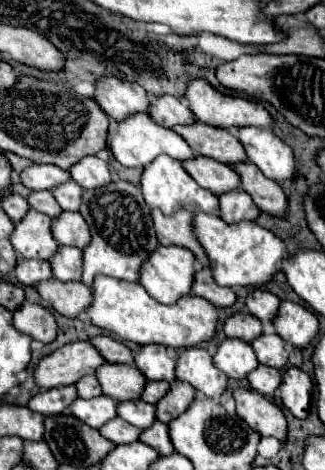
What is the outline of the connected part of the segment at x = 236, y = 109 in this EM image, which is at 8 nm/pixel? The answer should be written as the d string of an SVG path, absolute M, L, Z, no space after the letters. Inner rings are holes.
M191 78L187 82L187 90L185 90L185 100L189 102L189 110L193 112L195 120L209 124L209 126L217 126L217 128L227 128L227 130L235 130L237 126L259 126L259 128L267 128L271 126L271 116L267 114L267 110L259 104L259 102L251 102L239 96L227 96L221 94L219 90L215 90L207 80L203 78Z

